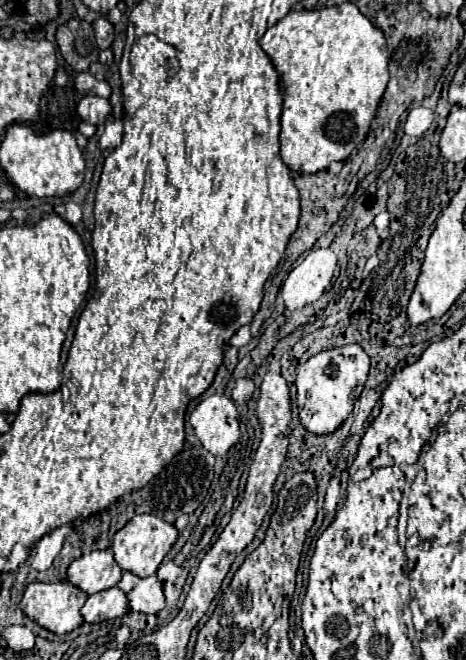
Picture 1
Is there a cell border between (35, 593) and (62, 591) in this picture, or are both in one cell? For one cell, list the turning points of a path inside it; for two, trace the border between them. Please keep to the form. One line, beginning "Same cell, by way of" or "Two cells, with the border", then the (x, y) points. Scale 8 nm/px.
Same cell, by way of (48, 597)

